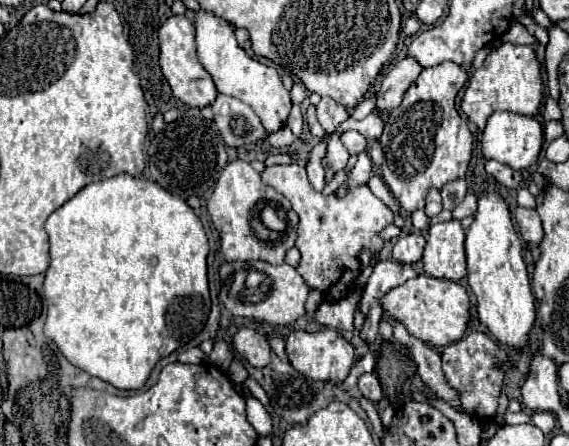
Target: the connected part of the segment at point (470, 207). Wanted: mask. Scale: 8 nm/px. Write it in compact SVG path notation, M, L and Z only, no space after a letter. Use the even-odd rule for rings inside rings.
M469 190L469 196L453 210L453 218L467 218L467 216L473 216L477 209L477 196L478 193L475 190Z

